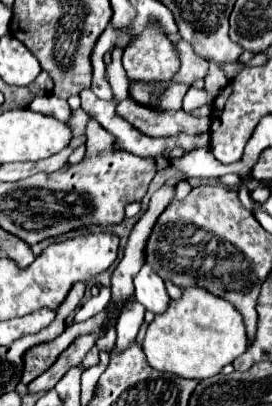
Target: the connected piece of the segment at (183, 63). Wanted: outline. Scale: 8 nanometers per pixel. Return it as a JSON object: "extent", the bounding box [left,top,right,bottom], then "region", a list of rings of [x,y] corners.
{"extent":[172,39,208,85],"region":[[[180,39],[178,43],[174,43],[174,47],[178,49],[178,57],[180,57],[180,69],[178,73],[172,77],[174,81],[178,83],[186,83],[186,85],[192,85],[194,79],[202,79],[208,71],[208,63],[204,59],[200,59],[188,41]]]}

